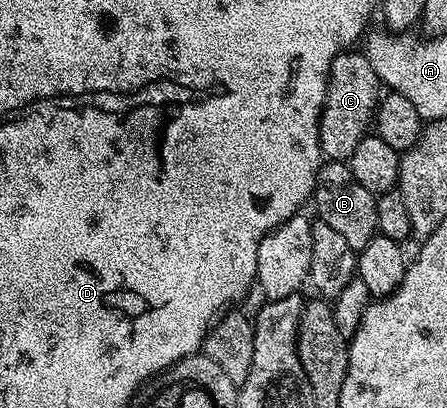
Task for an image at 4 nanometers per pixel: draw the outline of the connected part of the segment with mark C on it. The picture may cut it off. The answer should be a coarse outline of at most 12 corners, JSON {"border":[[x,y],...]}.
{"border":[[356,48],[334,56],[320,152],[347,162],[367,138],[382,83]]}

